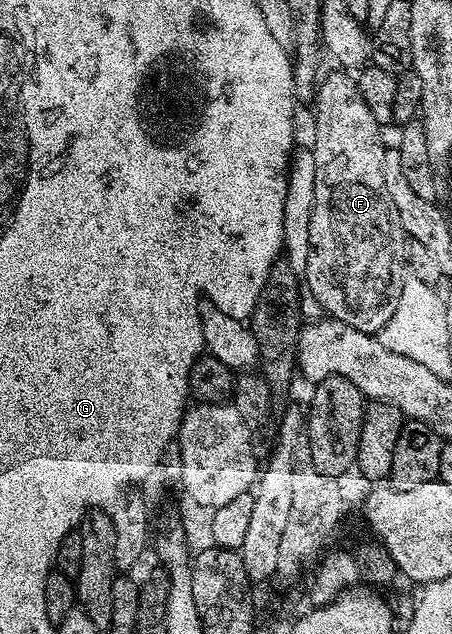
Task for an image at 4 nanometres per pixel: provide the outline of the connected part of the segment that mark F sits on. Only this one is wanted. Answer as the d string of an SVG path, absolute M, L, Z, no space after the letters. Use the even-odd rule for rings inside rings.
M336 71L320 78L315 94L315 106L317 105L317 118L313 121L313 206L309 209L309 254L305 257L305 273L303 269L303 285L308 296L316 299L318 306L325 309L330 318L342 321L351 327L355 327L364 333L380 334L381 329L395 315L395 307L399 303L401 294L401 282L403 280L403 258L405 255L406 236L403 227L399 223L399 215L395 211L395 203L391 203L391 195L387 195L387 183L383 183L383 155L386 146L381 145L382 126L378 125L375 115L363 103L363 97L359 95L359 87L356 80L348 72Z

